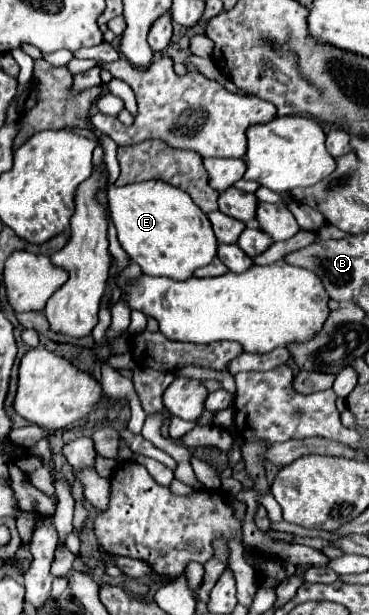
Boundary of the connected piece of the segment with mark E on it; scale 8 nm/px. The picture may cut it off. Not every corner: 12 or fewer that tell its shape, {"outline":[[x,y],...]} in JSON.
{"outline":[[108,180],[121,247],[145,275],[185,281],[217,237],[185,191]]}

